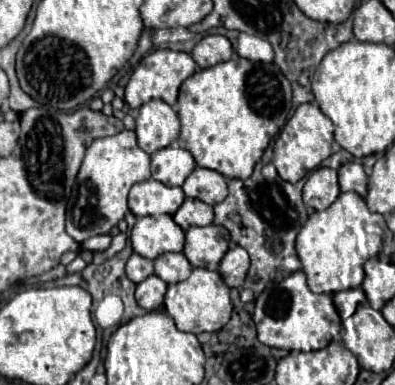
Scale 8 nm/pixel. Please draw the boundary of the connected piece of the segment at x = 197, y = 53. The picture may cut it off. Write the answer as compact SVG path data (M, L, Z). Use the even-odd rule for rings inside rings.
M206 35L202 41L196 43L196 47L192 49L190 55L200 69L206 69L216 63L228 61L232 57L232 53L234 53L232 45L224 35Z

